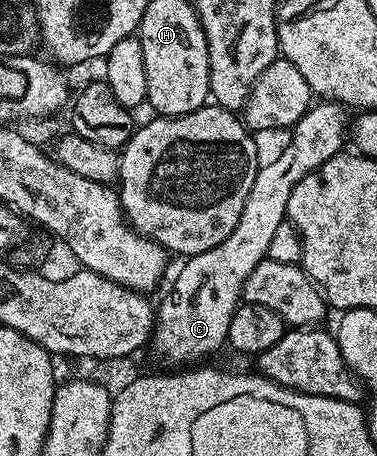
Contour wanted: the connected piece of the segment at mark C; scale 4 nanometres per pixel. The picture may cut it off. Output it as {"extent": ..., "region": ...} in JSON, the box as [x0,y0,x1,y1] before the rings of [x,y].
{"extent":[151,101,351,364],"region":[[[318,101],[310,105],[309,111],[291,127],[288,135],[289,143],[278,152],[277,158],[262,165],[255,176],[255,184],[251,184],[251,192],[247,195],[247,204],[243,204],[243,216],[239,224],[235,224],[235,232],[223,240],[223,244],[215,244],[202,254],[194,254],[184,259],[185,267],[177,274],[169,295],[162,300],[161,306],[156,307],[155,321],[153,323],[153,336],[151,346],[154,346],[163,357],[169,362],[185,362],[181,364],[197,364],[200,358],[216,352],[220,346],[226,345],[231,328],[231,316],[237,311],[237,307],[243,298],[245,281],[251,272],[261,262],[265,261],[281,225],[287,222],[287,200],[291,200],[291,192],[295,192],[295,184],[303,180],[312,170],[317,170],[327,160],[334,158],[336,154],[342,153],[341,146],[347,142],[347,131],[351,126],[351,114],[346,107],[339,102]]]}

